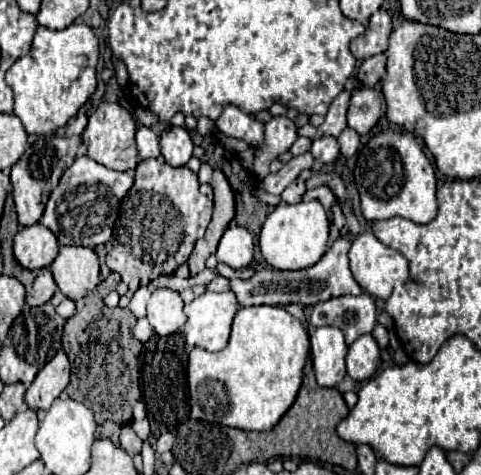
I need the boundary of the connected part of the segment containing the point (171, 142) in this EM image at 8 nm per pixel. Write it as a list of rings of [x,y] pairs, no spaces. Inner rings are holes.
[[[168,128],[162,132],[160,136],[160,150],[162,156],[166,160],[166,164],[178,168],[178,166],[186,166],[186,162],[192,158],[192,140],[190,134],[186,132],[186,128]]]

